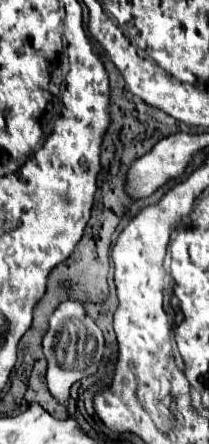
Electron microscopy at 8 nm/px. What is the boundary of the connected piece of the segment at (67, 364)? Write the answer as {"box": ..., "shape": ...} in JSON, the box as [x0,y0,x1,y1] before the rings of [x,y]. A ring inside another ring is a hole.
{"box":[42,300,104,406],"shape":[[[66,300],[50,314],[48,330],[42,338],[42,350],[47,362],[46,385],[56,402],[68,406],[68,398],[70,398],[68,392],[72,384],[80,382],[84,376],[96,374],[98,364],[102,360],[102,348],[104,348],[102,332],[96,326],[96,322],[86,316],[80,302]],[[60,340],[62,346],[66,346],[66,350],[60,350]]]}

